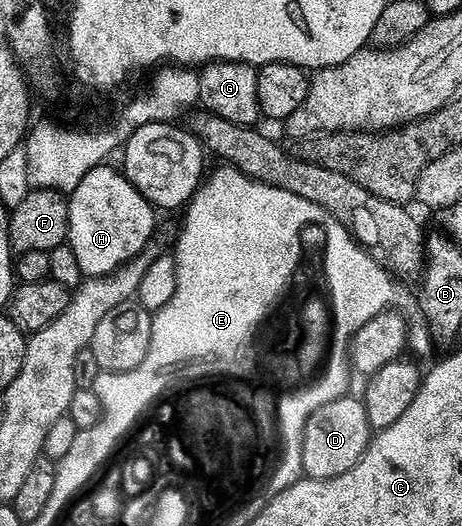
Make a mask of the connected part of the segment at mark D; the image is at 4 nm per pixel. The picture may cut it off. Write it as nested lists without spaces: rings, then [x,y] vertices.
[[[346,395],[319,407],[307,419],[305,434],[303,435],[303,463],[304,476],[311,481],[326,481],[339,479],[339,475],[347,475],[359,459],[369,449],[369,443],[375,436],[375,430],[367,419],[364,400]]]

